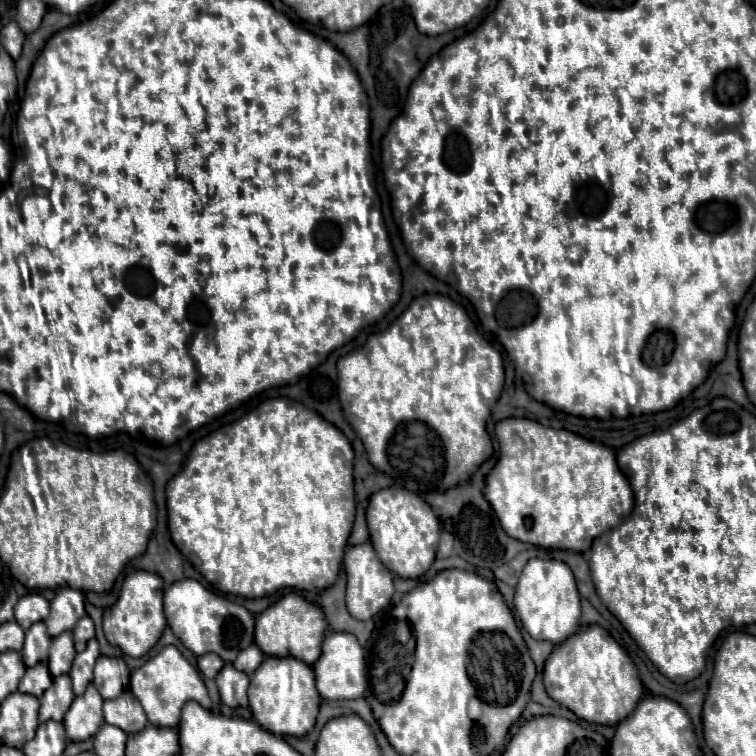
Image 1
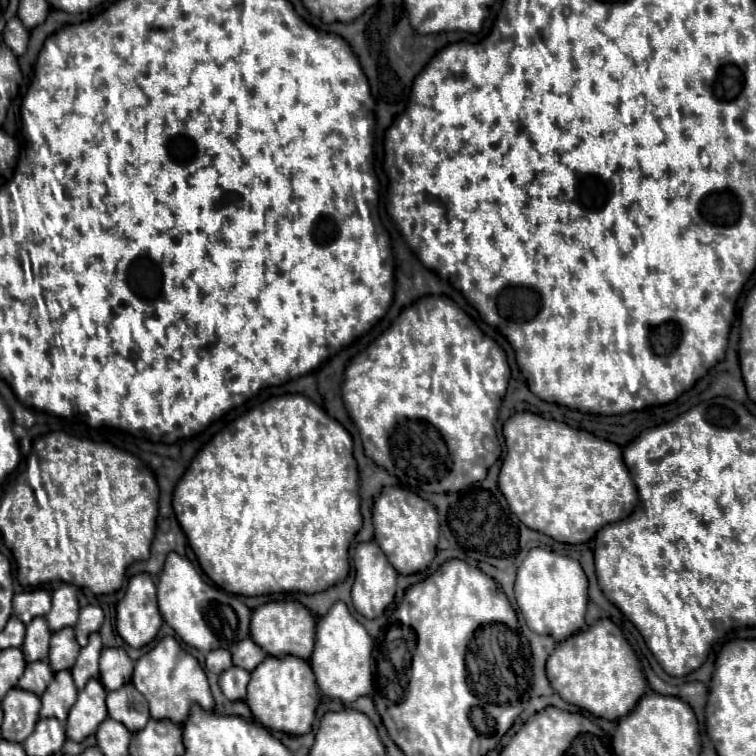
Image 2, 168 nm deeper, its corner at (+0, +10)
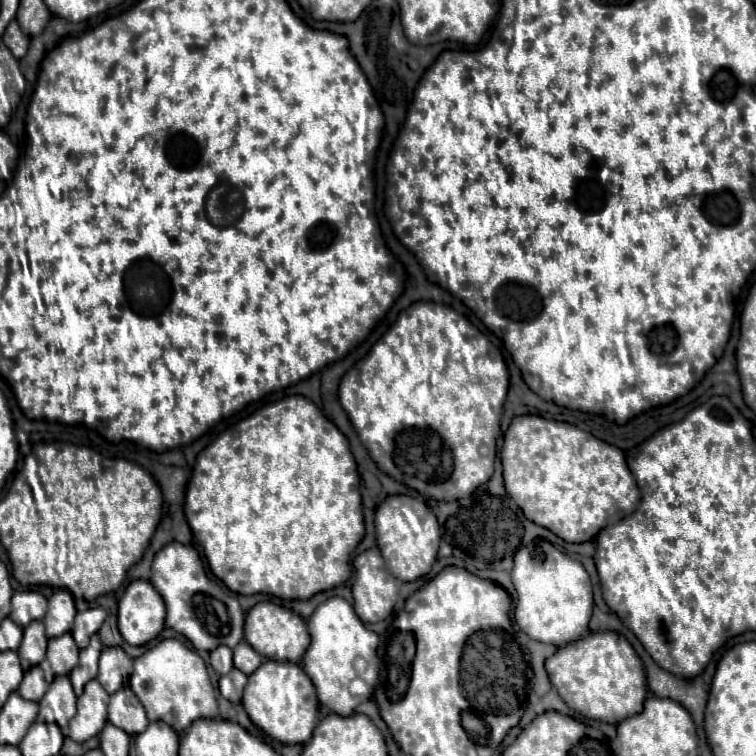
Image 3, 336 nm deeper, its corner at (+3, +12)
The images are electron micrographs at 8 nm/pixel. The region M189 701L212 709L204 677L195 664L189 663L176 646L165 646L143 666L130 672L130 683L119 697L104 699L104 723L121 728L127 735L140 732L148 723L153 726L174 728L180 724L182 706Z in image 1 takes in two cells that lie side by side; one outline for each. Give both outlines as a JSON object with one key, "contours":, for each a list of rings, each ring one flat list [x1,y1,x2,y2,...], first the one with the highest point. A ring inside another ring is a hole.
{"contours":[[[165,646,143,666,130,672,130,692,137,697,153,726,174,728,180,724,182,706,189,701,201,704,206,710,212,709,204,677,195,664,189,663,176,646]],[[128,688,119,697,104,699,102,711,104,723,121,728,127,735,140,732,148,725,145,711]]]}

